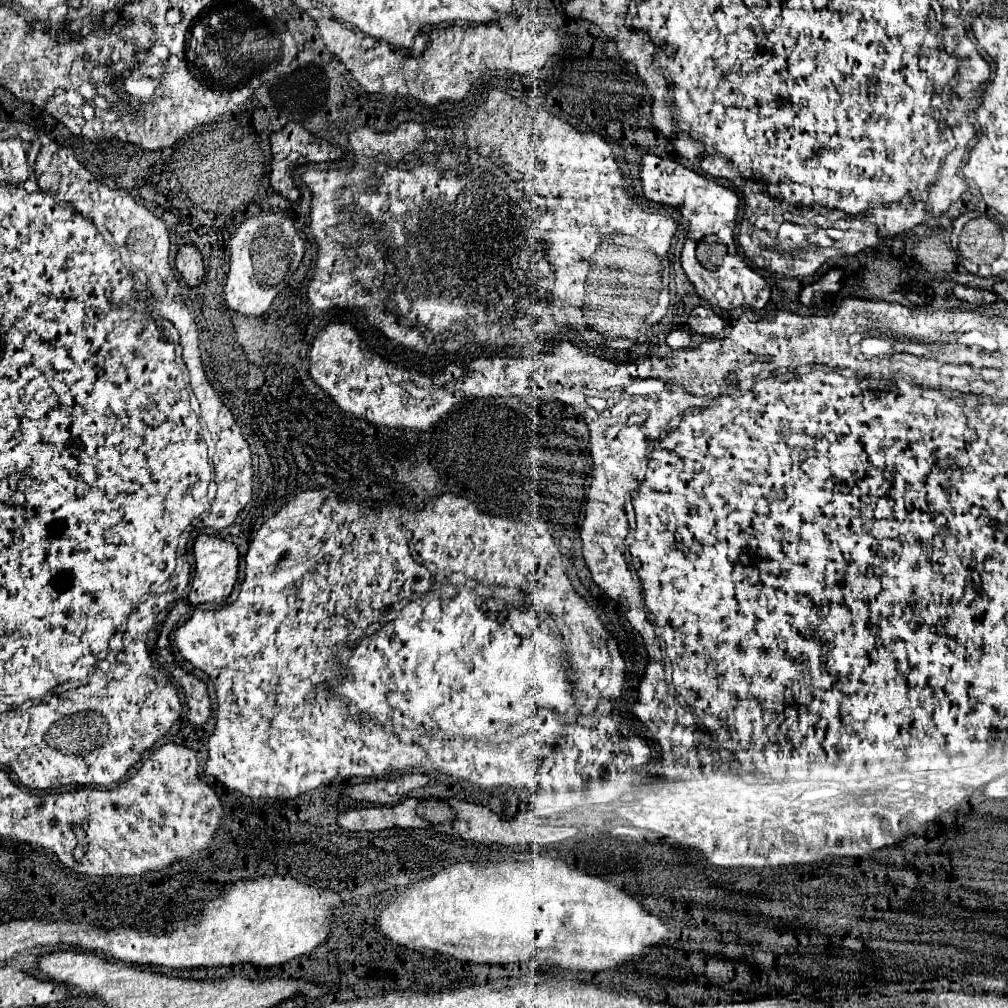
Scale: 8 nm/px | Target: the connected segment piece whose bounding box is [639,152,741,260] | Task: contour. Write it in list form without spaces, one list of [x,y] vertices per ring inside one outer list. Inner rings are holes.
[[[643,154],[639,160],[641,166],[641,184],[643,184],[643,196],[647,196],[647,200],[651,202],[661,202],[661,204],[669,204],[679,208],[681,216],[687,220],[689,232],[687,232],[687,240],[693,240],[693,248],[701,238],[713,236],[715,242],[715,250],[713,256],[721,256],[721,260],[725,258],[741,258],[737,252],[737,244],[733,238],[733,230],[735,230],[735,222],[737,222],[737,194],[727,190],[725,186],[715,184],[713,180],[707,180],[703,176],[699,176],[697,172],[693,172],[682,164],[671,158],[661,158],[655,154]]]

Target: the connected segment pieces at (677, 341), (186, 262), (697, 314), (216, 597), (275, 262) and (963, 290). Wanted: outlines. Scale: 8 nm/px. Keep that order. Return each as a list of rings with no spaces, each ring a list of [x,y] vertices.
[[[673,330],[673,332],[669,332],[669,336],[667,336],[667,344],[669,344],[673,350],[677,350],[677,348],[687,348],[689,342],[691,342],[691,332],[687,332],[687,330]]]
[[[187,244],[187,246],[179,248],[177,258],[175,258],[175,268],[179,270],[179,274],[183,276],[187,286],[193,288],[193,286],[201,284],[201,278],[203,278],[201,274],[205,270],[203,270],[203,258],[195,246]]]
[[[697,306],[693,308],[691,316],[689,316],[689,328],[695,332],[695,334],[705,334],[705,336],[715,336],[723,330],[723,320],[711,310],[711,308],[703,308],[703,306]]]
[[[199,534],[193,544],[193,556],[195,556],[195,572],[193,572],[193,580],[191,580],[191,590],[187,594],[189,602],[193,606],[207,604],[207,602],[209,604],[225,602],[237,582],[237,568],[239,568],[237,546],[223,540],[221,536]]]
[[[261,212],[259,216],[241,220],[237,232],[229,242],[231,258],[225,280],[225,304],[227,310],[235,310],[241,316],[263,314],[271,300],[283,290],[285,280],[297,270],[303,258],[305,242],[293,228],[293,220],[283,214]]]
[[[956,285],[953,289],[953,293],[961,300],[980,305],[984,300],[985,291],[964,285]]]

